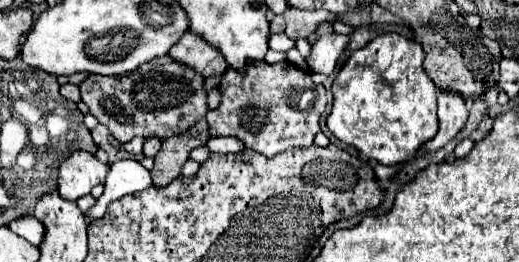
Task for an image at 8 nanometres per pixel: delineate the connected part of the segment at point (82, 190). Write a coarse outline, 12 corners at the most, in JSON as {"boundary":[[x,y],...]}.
{"boundary":[[75,150],[59,168],[57,192],[79,200],[109,172],[93,154]]}

